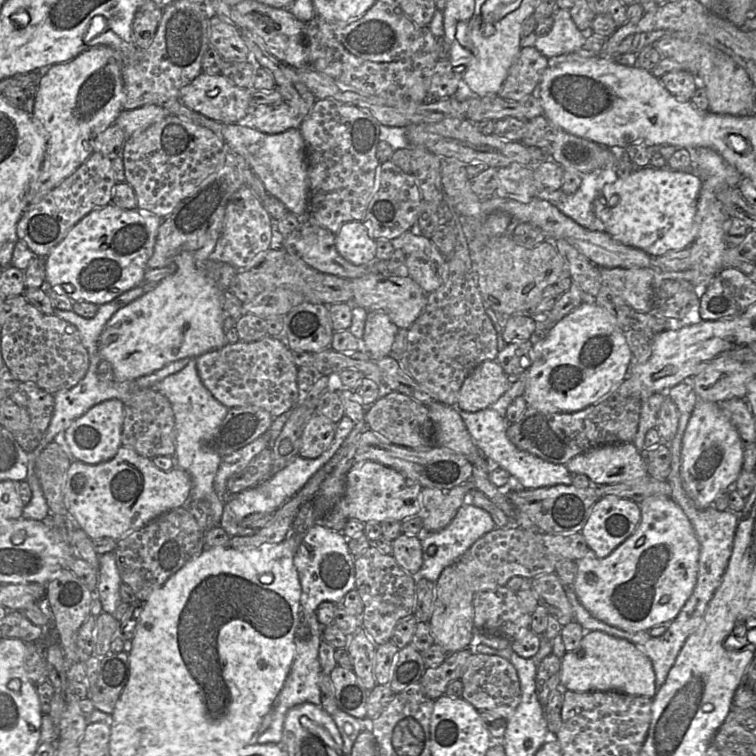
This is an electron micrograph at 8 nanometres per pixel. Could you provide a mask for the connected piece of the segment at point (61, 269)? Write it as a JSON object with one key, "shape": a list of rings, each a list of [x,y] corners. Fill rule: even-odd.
{"shape":[[[112,203],[84,216],[45,258],[45,282],[71,301],[106,304],[141,285],[152,257],[162,218],[149,211],[126,210]]]}

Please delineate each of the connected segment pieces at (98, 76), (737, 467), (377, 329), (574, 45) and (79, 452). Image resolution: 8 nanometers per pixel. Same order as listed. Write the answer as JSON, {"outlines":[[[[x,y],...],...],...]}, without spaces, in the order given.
{"outlines":[[[[99,45],[83,51],[66,63],[54,64],[40,74],[32,115],[47,134],[47,147],[39,172],[31,181],[25,196],[25,210],[38,203],[50,190],[59,185],[83,164],[94,152],[92,138],[103,133],[115,122],[123,110],[124,84],[122,68],[122,55],[111,47]]],[[[699,400],[688,421],[681,446],[681,479],[687,495],[694,504],[705,509],[722,492],[734,487],[743,466],[740,436],[728,414],[718,403]]],[[[369,311],[365,321],[362,348],[377,361],[390,355],[397,328],[382,311]]],[[[557,8],[551,30],[542,36],[530,35],[528,45],[534,46],[548,59],[577,52],[585,43],[586,33],[577,28],[570,11]]],[[[118,399],[103,401],[90,408],[63,432],[67,449],[73,458],[87,464],[99,464],[112,459],[121,444],[124,402]]]]}

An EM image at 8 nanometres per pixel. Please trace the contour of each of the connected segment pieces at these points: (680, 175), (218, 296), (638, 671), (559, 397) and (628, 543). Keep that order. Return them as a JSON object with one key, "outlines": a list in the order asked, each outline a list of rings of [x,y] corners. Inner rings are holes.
{"outlines":[[[[646,167],[642,169],[635,169],[629,176],[619,177],[615,182],[605,184],[601,189],[601,194],[593,202],[593,211],[596,217],[603,223],[604,231],[617,241],[627,246],[643,250],[651,257],[662,256],[670,251],[679,251],[685,249],[690,245],[692,245],[692,243],[695,241],[697,235],[695,216],[697,212],[697,204],[702,187],[702,182],[703,179],[699,175],[692,174],[690,172],[676,171],[667,167],[665,168]]],[[[183,251],[176,258],[176,271],[158,282],[152,290],[119,309],[104,327],[98,344],[101,360],[111,363],[114,381],[134,382],[137,378],[152,374],[167,364],[183,358],[198,356],[223,348],[228,344],[222,321],[224,292],[217,281],[206,270],[205,265],[198,265],[191,252]]],[[[586,631],[579,646],[566,652],[560,683],[573,692],[616,691],[651,699],[656,695],[655,673],[648,656],[628,640],[601,631]]],[[[581,303],[534,342],[531,359],[524,397],[528,406],[548,413],[576,412],[597,403],[629,376],[632,367],[626,333],[596,303]]],[[[653,495],[640,504],[641,519],[632,535],[610,555],[598,558],[589,550],[576,562],[573,589],[581,604],[598,620],[627,632],[649,631],[662,623],[671,623],[692,595],[697,581],[699,541],[692,524],[672,498]]]]}

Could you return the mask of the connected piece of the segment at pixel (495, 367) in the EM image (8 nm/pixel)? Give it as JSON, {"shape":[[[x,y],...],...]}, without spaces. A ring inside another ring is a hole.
{"shape":[[[487,360],[478,365],[465,379],[459,391],[457,406],[467,412],[477,412],[499,404],[499,399],[508,389],[508,375],[496,360]]]}

